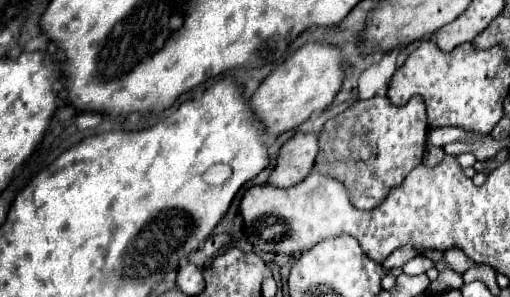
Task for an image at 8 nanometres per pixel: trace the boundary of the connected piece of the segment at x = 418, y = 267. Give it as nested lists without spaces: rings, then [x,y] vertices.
[[[418,255],[415,258],[409,260],[402,270],[408,275],[418,275],[426,273],[430,268],[434,267],[433,262],[423,255]]]

